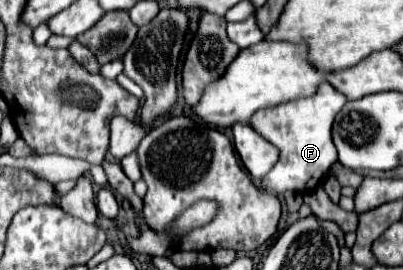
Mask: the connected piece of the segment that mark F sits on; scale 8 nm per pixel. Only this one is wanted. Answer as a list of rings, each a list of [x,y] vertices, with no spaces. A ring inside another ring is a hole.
[[[322,82],[318,94],[302,100],[292,100],[286,104],[278,104],[272,108],[258,110],[250,124],[258,134],[262,134],[268,142],[272,142],[280,150],[280,158],[276,166],[260,180],[262,190],[282,196],[284,192],[308,192],[316,190],[332,164],[336,162],[336,146],[332,142],[332,124],[346,104],[346,96],[338,92],[330,82]]]

